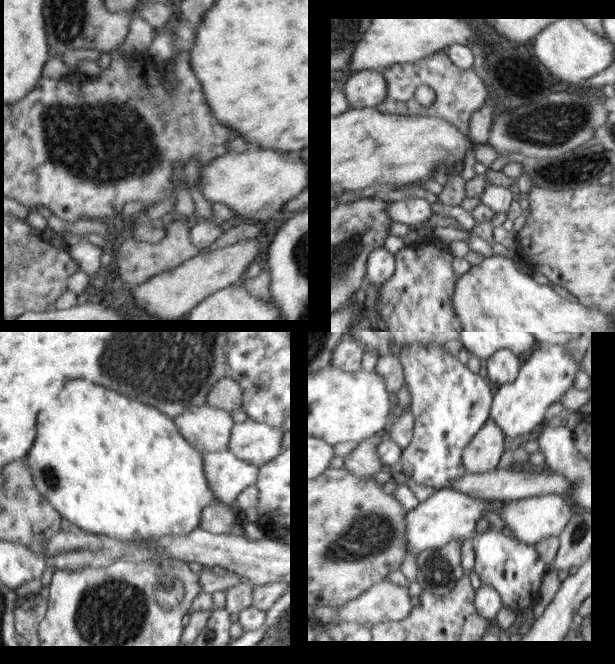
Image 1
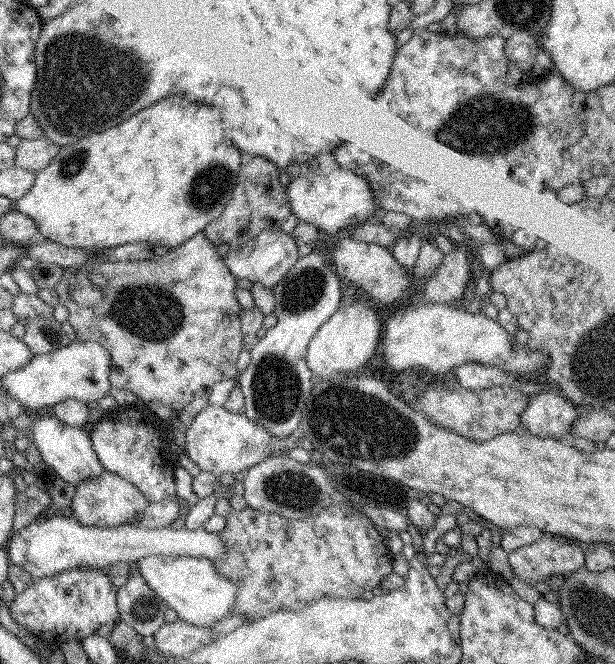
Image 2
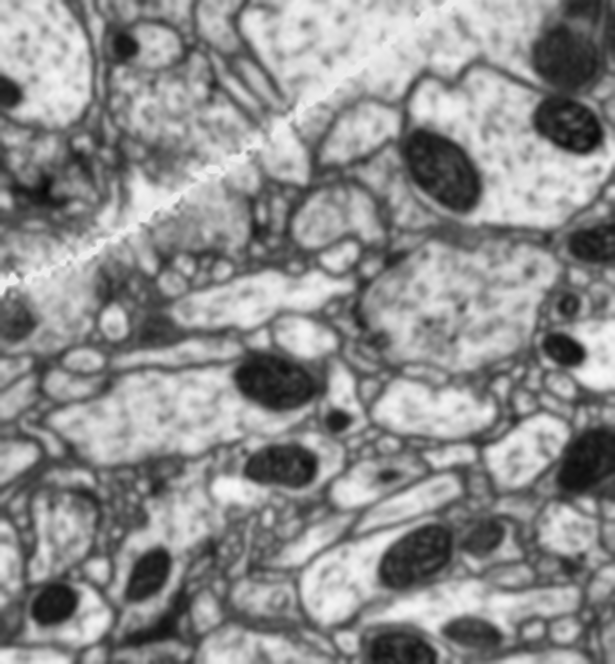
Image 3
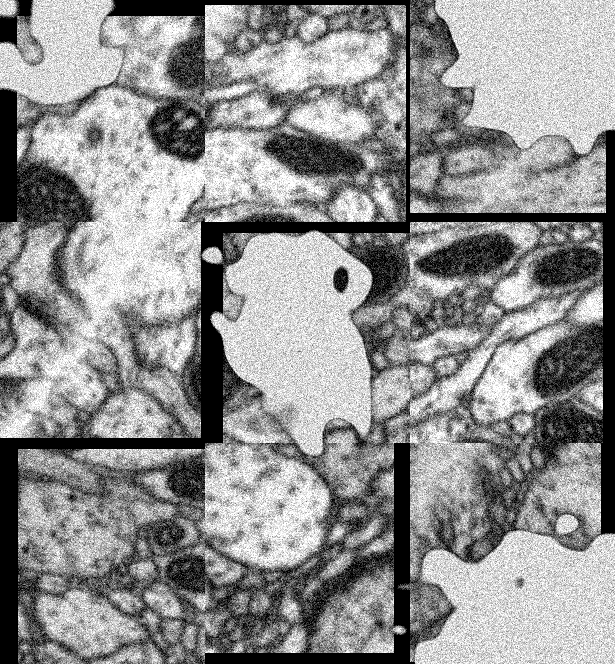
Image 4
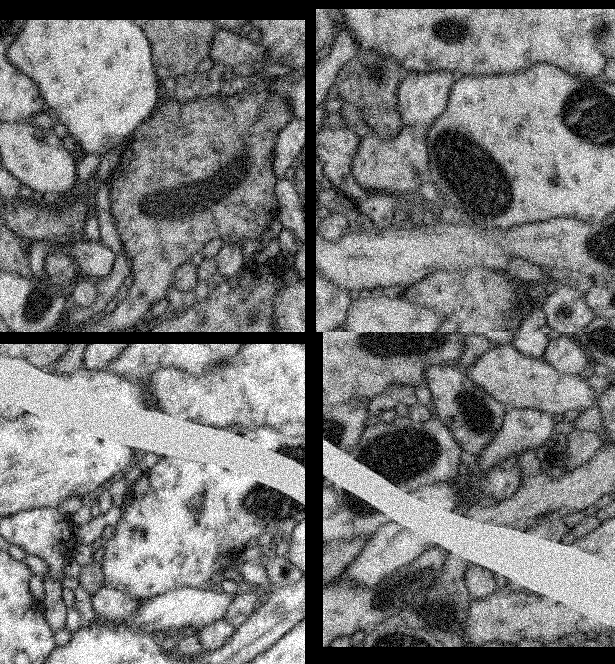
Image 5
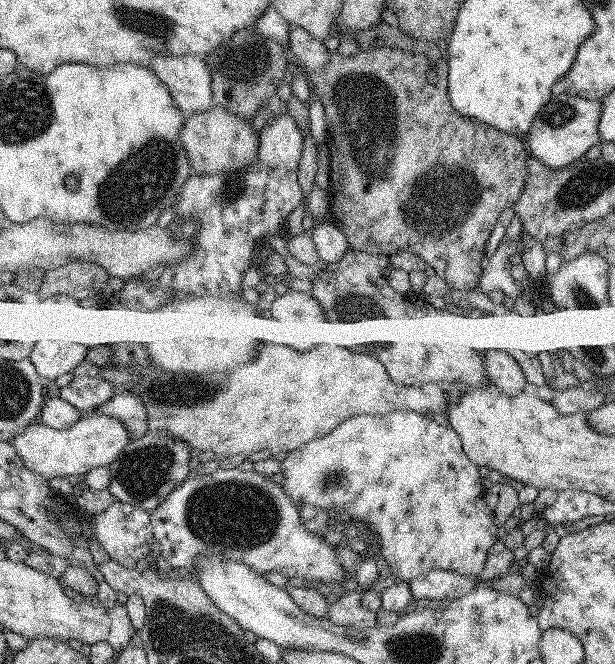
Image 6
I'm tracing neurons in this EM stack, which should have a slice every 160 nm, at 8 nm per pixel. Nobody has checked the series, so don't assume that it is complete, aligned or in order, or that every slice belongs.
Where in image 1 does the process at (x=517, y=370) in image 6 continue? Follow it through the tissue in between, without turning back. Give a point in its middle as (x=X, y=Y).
(x=365, y=90)

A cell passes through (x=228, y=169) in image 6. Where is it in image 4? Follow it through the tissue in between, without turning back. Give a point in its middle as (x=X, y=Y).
(x=133, y=420)

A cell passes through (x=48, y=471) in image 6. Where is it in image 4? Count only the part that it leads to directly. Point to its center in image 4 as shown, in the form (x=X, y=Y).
(x=84, y=620)

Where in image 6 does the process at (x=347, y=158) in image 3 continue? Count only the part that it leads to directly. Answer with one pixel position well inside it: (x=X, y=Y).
(x=189, y=78)

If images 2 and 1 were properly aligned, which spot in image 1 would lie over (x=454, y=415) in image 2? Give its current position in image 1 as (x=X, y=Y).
(x=470, y=92)

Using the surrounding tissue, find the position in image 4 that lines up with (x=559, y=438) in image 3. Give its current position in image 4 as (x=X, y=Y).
(x=346, y=237)

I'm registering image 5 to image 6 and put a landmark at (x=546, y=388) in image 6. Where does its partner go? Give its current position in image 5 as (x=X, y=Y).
(x=77, y=353)

